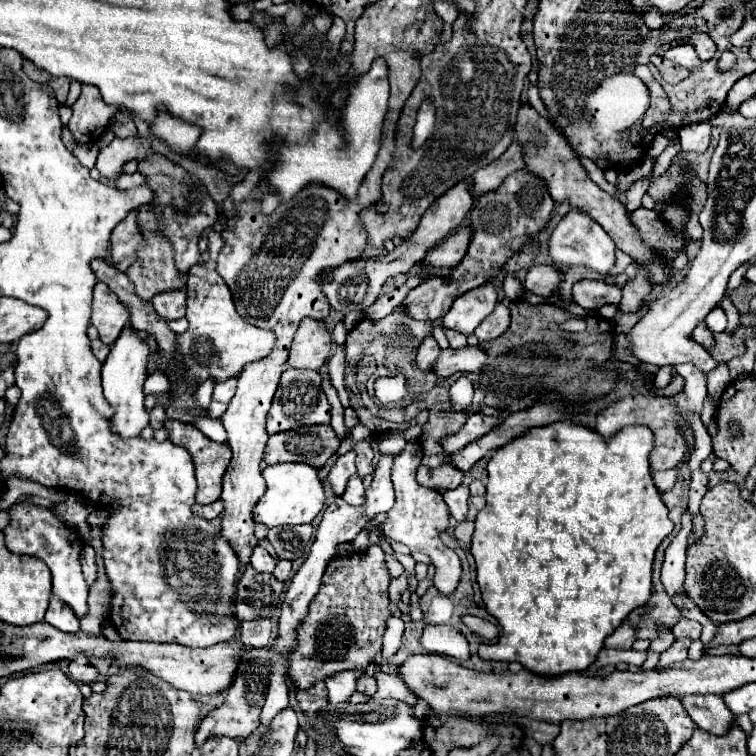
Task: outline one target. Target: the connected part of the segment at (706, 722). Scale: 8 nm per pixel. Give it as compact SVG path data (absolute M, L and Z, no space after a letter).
M688 695L680 701L692 721L710 733L724 733L734 721L734 715L724 705L720 695Z

